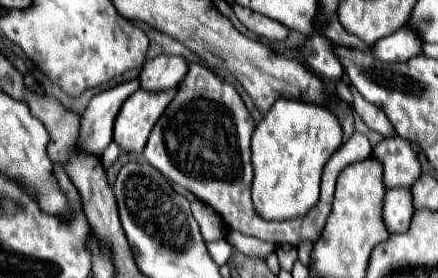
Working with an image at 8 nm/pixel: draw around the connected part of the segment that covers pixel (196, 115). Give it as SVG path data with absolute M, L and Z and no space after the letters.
M189 63L189 71L185 79L179 83L173 101L167 105L159 121L155 123L149 141L145 145L143 157L155 169L159 169L167 179L173 183L189 189L197 199L211 205L225 221L225 225L233 231L239 231L249 237L257 237L267 243L291 243L299 245L301 241L309 239L315 241L325 221L331 213L335 179L339 171L355 161L367 159L371 155L371 145L365 135L353 133L353 137L343 143L329 163L325 165L323 179L321 179L321 199L319 203L303 217L303 219L289 219L289 221L263 221L251 205L251 149L249 139L253 133L253 119L235 91L233 85L227 85L219 75L215 75L209 67L201 63Z

